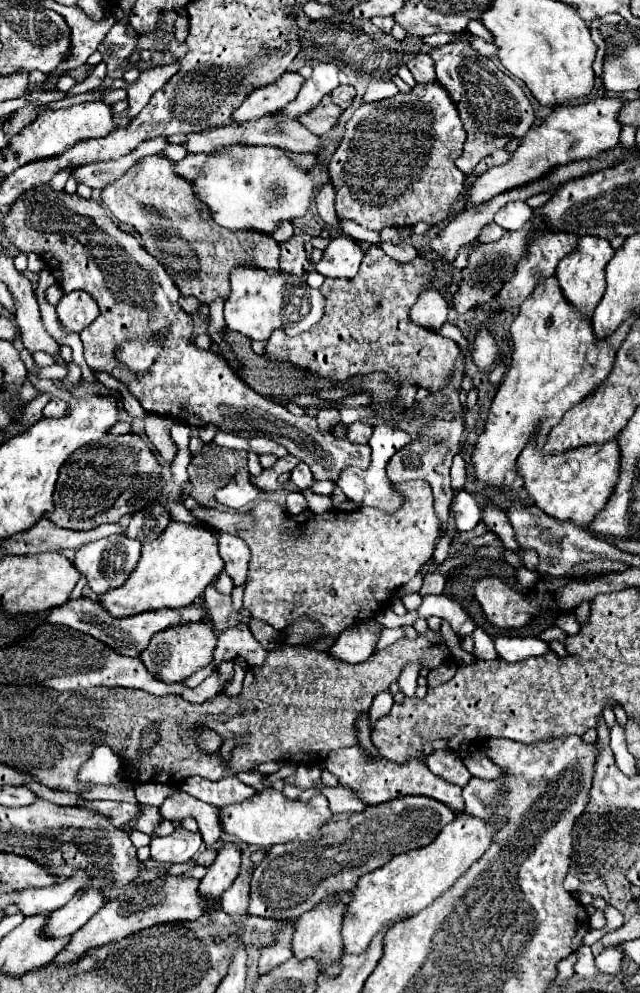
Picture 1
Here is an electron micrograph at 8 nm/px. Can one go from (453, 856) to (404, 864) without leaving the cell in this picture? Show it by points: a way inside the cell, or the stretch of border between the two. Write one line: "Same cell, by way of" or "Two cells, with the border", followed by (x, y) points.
Same cell, by way of (429, 870)

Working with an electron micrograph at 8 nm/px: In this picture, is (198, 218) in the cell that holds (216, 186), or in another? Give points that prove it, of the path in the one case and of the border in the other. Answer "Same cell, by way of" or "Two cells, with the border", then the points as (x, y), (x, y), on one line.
Two cells, with the border (193, 181), (193, 191), (196, 193), (197, 199), (200, 199), (201, 203), (204, 203), (205, 207), (209, 208), (212, 218), (221, 227), (237, 231)

